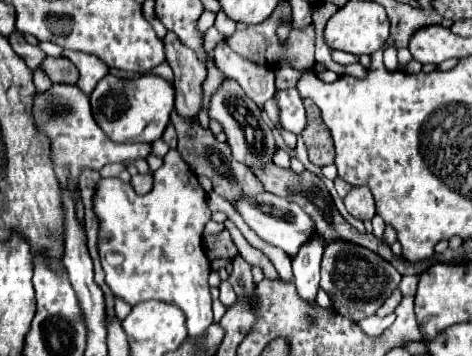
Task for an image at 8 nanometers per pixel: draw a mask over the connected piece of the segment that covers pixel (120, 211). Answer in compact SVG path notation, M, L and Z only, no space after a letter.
M178 150L164 156L164 166L154 172L154 188L138 196L118 178L102 178L94 194L94 212L100 222L100 260L110 290L130 306L144 300L176 304L186 316L192 338L202 336L212 324L212 298L208 286L210 262L202 248L202 230L212 212L196 174L180 160Z

